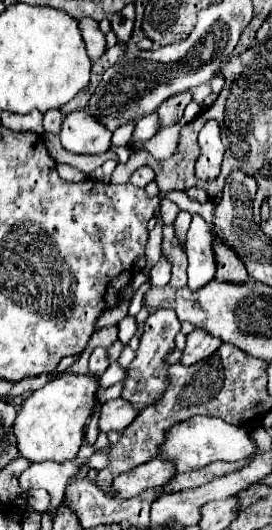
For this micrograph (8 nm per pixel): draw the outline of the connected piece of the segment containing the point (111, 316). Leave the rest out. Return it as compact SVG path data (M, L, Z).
M129 301L125 305L119 305L117 309L105 309L105 313L101 313L101 317L97 317L95 321L95 327L97 329L103 329L103 327L111 327L111 325L117 325L125 315L127 315L127 307L129 307Z

